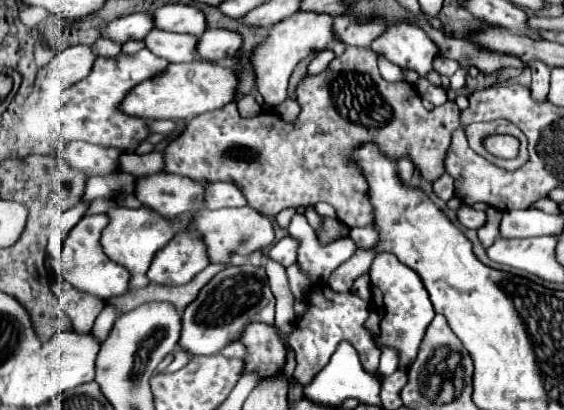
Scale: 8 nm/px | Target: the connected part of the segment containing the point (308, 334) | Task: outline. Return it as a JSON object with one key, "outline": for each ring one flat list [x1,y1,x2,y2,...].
{"outline":[[326,283,316,285,308,295,306,313,302,317,298,317,296,327,290,335,290,345,296,351,296,361,298,361,294,373,296,373,296,377,300,377,300,383,304,385,304,383,312,381,312,375,316,375,316,371,320,371,328,363,328,359,332,357,332,353,336,351,340,341,350,341,356,347,356,351,360,351,360,355,364,355,364,351,372,351,372,347,374,347,374,353,372,353,374,369,368,373,376,373,380,349,372,343,372,337,364,329,366,319,368,319,366,301,362,301,354,293,334,293]]}

